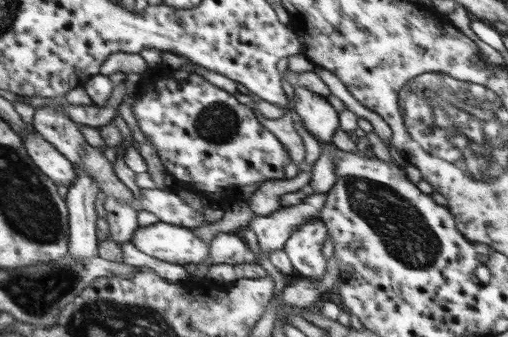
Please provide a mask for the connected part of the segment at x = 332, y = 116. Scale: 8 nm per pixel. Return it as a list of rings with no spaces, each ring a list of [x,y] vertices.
[[[299,86],[294,90],[296,114],[308,132],[322,144],[333,144],[333,138],[340,129],[340,112],[327,102],[326,98]]]

